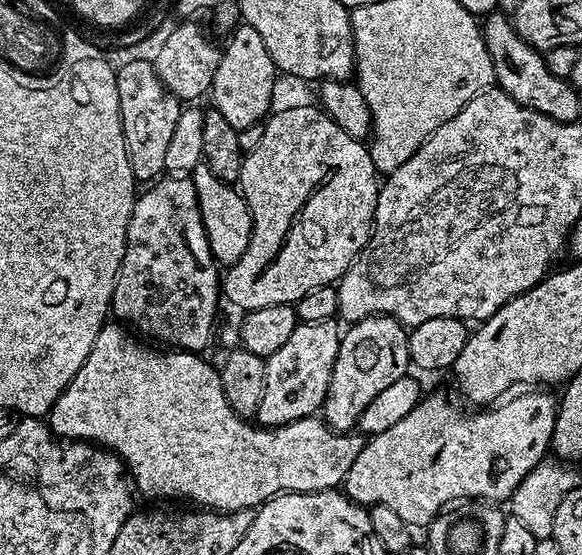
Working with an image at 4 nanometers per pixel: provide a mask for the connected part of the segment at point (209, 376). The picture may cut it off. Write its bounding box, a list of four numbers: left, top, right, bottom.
[47,324,366,512]

